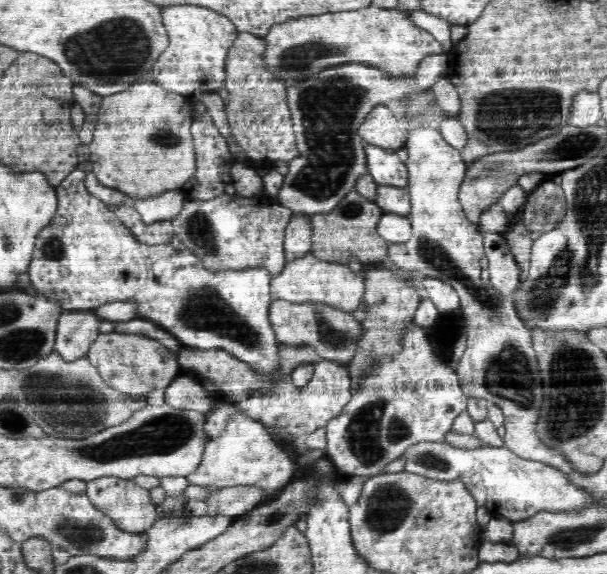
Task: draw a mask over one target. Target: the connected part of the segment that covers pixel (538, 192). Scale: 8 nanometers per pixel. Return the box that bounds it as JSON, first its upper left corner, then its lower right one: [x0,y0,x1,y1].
[521,176,565,233]

